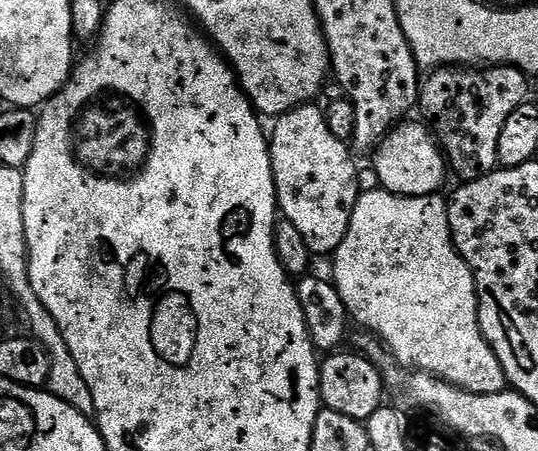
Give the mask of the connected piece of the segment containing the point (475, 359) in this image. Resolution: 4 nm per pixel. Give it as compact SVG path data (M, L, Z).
M381 188L372 192L359 193L352 212L352 220L348 224L348 232L332 255L332 261L334 261L332 281L334 287L340 292L340 300L344 300L347 315L353 321L355 318L362 325L359 327L365 328L369 333L381 339L397 362L411 370L421 370L424 374L442 378L462 390L467 390L469 394L500 394L508 386L506 373L496 356L496 352L482 334L482 329L478 323L478 293L474 283L474 273L468 268L468 264L454 246L454 237L450 231L450 221L448 220L448 202L445 197L442 197L441 193L429 194L428 196L400 196Z

